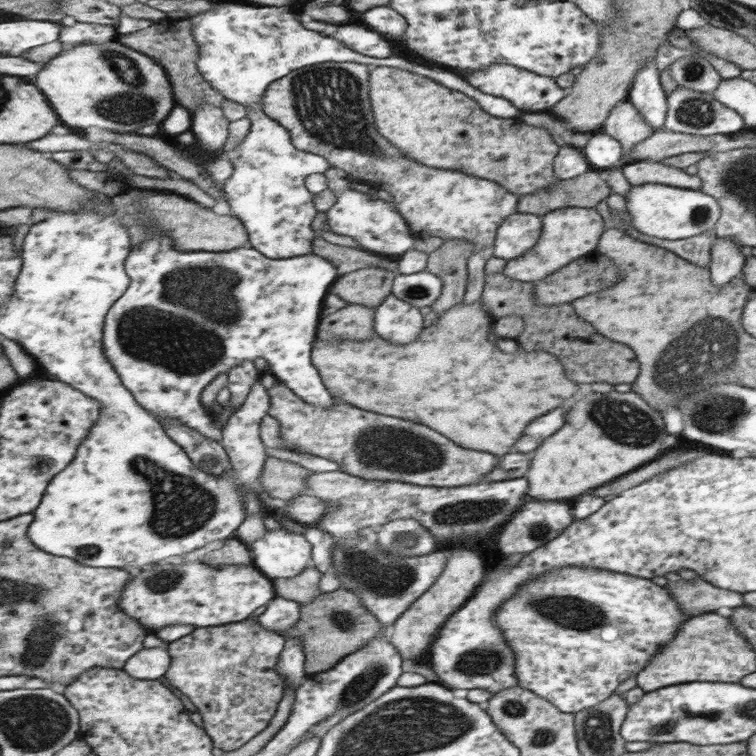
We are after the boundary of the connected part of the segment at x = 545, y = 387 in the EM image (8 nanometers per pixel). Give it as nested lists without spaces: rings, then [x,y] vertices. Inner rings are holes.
[[[434,319],[421,328],[417,340],[409,344],[391,344],[377,335],[367,340],[342,337],[341,342],[315,342],[317,346],[311,352],[311,364],[333,401],[383,416],[427,424],[429,428],[435,428],[435,432],[451,436],[451,440],[463,444],[463,448],[479,448],[479,452],[499,457],[511,453],[515,442],[523,435],[523,428],[531,420],[561,406],[565,399],[578,393],[578,384],[566,378],[557,357],[542,349],[525,351],[518,347],[513,356],[499,352],[487,340],[492,322]],[[493,374],[501,376],[493,382]]]

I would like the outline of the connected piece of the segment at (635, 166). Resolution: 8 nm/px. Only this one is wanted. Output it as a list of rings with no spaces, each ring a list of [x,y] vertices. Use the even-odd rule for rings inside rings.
[[[623,162],[621,168],[631,187],[654,183],[683,189],[700,189],[697,175],[688,175],[682,169],[669,168],[659,162]]]

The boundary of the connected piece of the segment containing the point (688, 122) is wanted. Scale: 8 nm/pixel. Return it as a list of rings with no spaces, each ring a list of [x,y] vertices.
[[[678,85],[671,94],[666,95],[666,116],[662,129],[703,137],[711,137],[715,134],[731,136],[744,134],[747,131],[742,117],[738,116],[738,113],[734,110],[715,100],[713,94],[695,92],[695,90],[679,87]]]

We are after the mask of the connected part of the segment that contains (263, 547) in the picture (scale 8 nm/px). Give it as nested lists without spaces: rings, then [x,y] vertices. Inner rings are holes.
[[[273,523],[248,548],[254,554],[253,566],[267,578],[293,578],[311,564],[311,548],[305,536]]]

